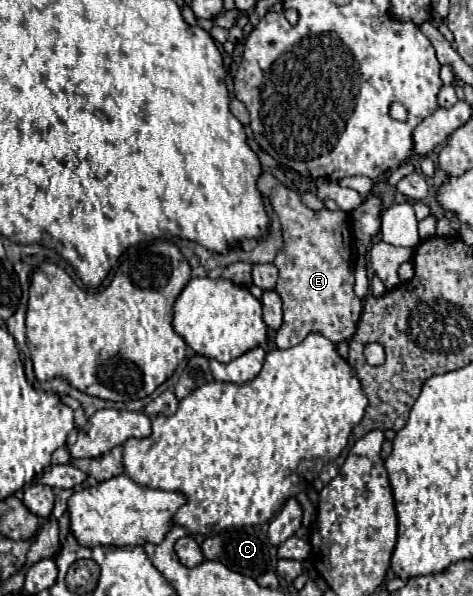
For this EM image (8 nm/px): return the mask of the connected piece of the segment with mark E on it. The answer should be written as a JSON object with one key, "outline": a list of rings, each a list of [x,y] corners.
{"outline":[[[269,173],[259,177],[257,187],[271,201],[283,231],[283,247],[275,257],[275,265],[279,269],[275,289],[283,299],[283,325],[277,331],[277,347],[295,347],[311,331],[319,331],[333,343],[351,339],[361,317],[363,303],[353,291],[355,255],[349,213],[329,209],[313,211],[301,201],[297,191],[287,189]]]}

